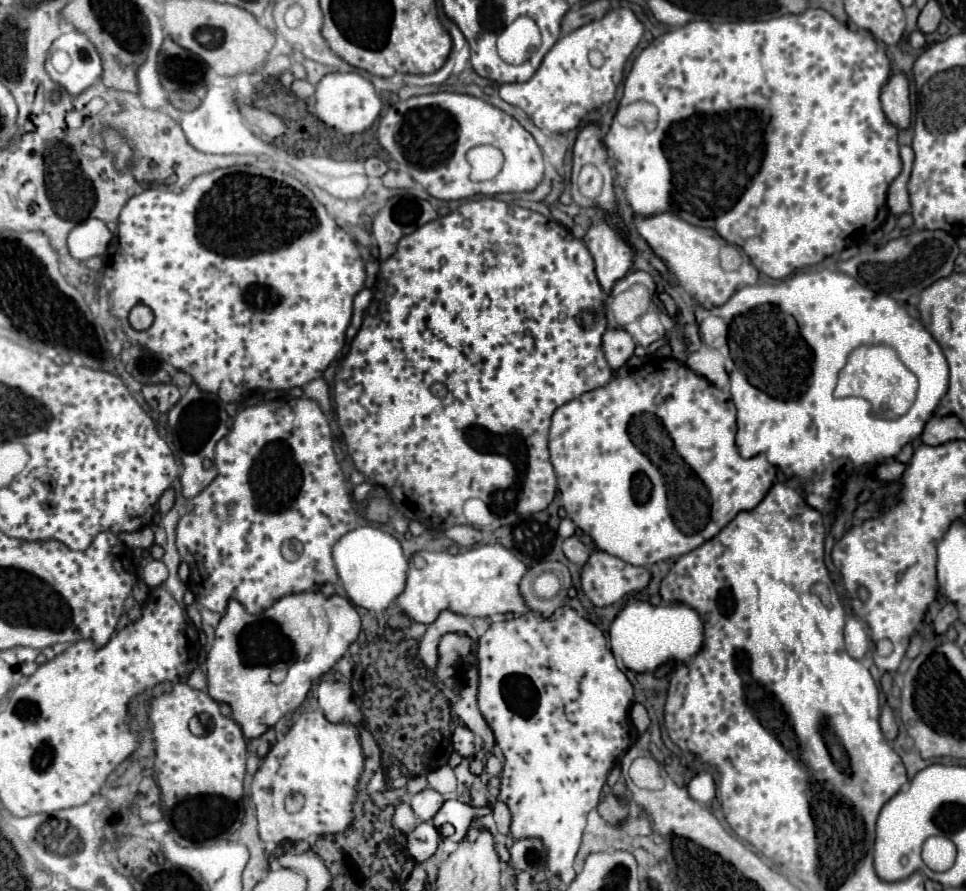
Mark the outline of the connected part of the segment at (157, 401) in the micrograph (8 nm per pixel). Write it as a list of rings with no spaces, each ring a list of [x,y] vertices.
[[[146,384],[142,394],[148,406],[160,414],[168,412],[180,400],[180,390],[176,384]]]

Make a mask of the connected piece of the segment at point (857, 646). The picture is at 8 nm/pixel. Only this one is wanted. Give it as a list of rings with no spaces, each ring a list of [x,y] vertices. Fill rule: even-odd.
[[[848,618],[846,628],[844,628],[844,638],[846,638],[846,652],[856,658],[862,660],[868,650],[870,650],[870,636],[866,632],[866,624],[858,618]]]

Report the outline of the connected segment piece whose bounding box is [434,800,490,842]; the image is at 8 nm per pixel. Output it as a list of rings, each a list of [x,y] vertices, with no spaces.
[[[446,800],[444,806],[440,808],[440,812],[434,816],[434,826],[440,830],[444,824],[452,824],[454,834],[450,836],[450,840],[460,842],[466,836],[466,830],[472,824],[472,820],[478,816],[484,816],[488,812],[490,810],[486,810],[486,808],[472,808],[460,800]]]

